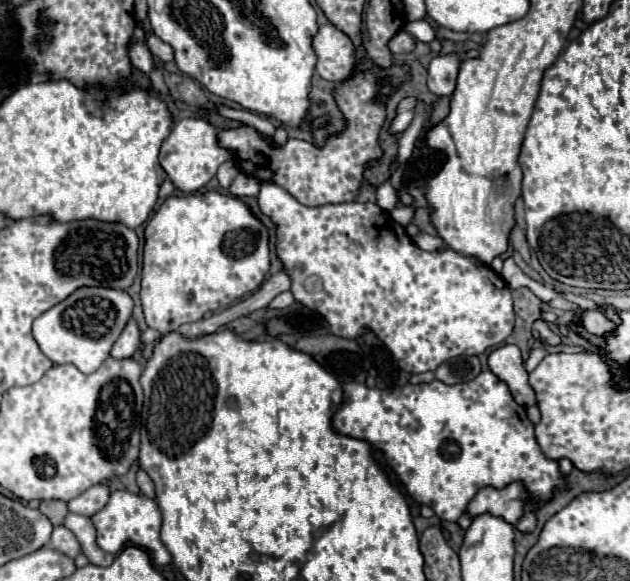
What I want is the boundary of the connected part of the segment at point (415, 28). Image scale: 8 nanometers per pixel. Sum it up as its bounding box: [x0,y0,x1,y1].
[404,20,442,52]

